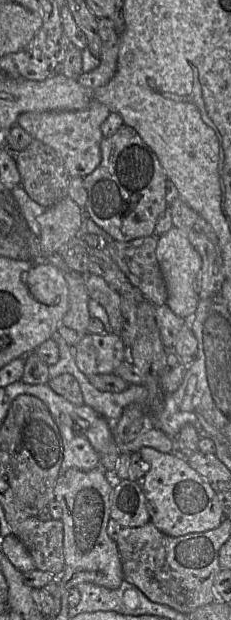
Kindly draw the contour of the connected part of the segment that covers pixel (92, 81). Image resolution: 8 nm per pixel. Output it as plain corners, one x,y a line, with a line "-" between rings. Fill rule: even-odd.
107,18
97,19
98,34
101,38
99,65
90,72
82,72
77,81
86,88
95,89
106,85
116,71
119,51
119,33
113,22

